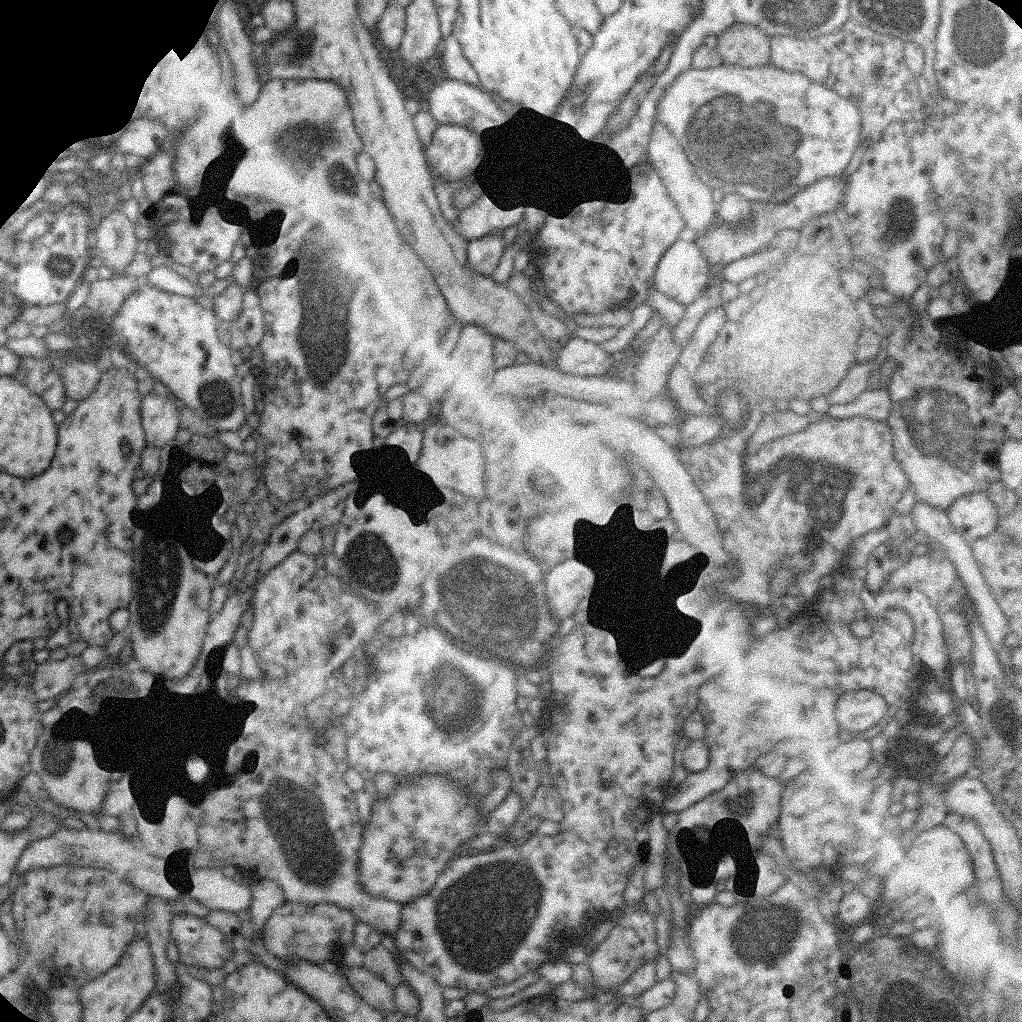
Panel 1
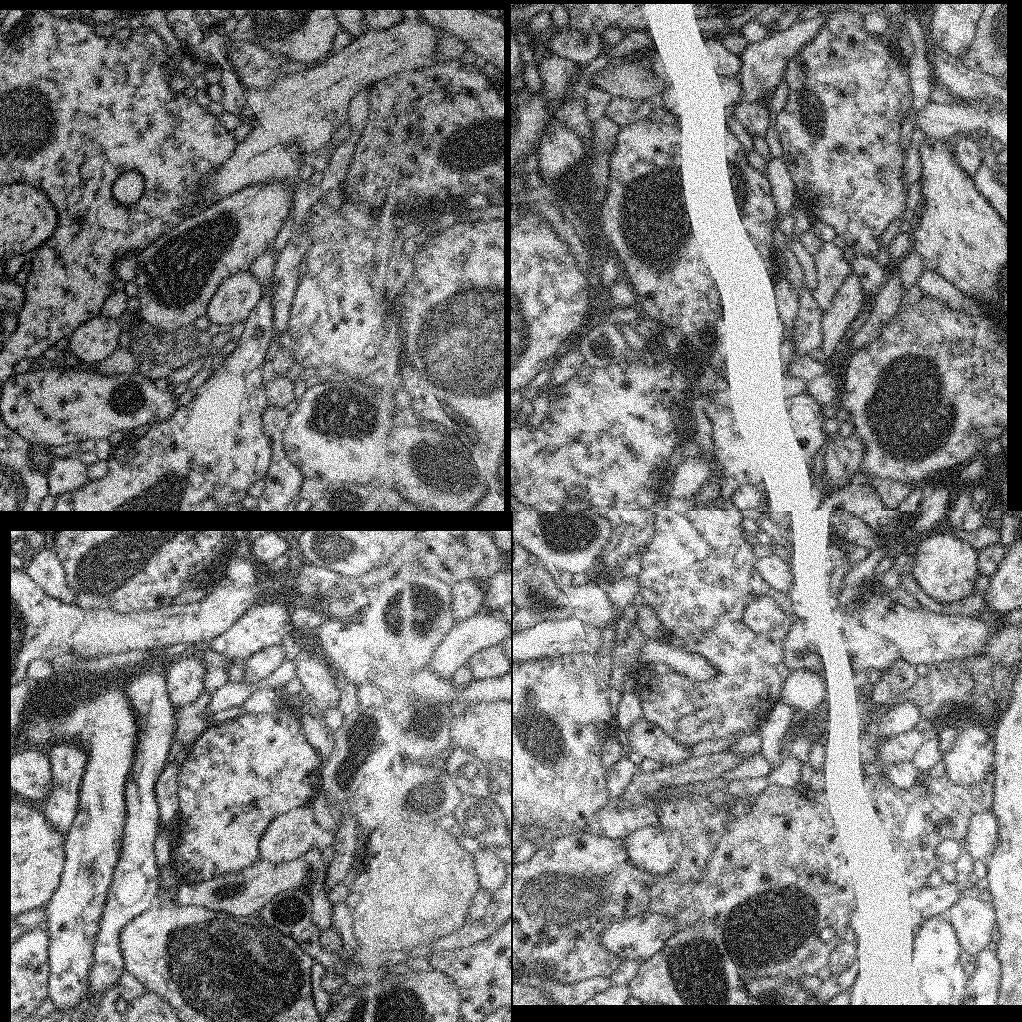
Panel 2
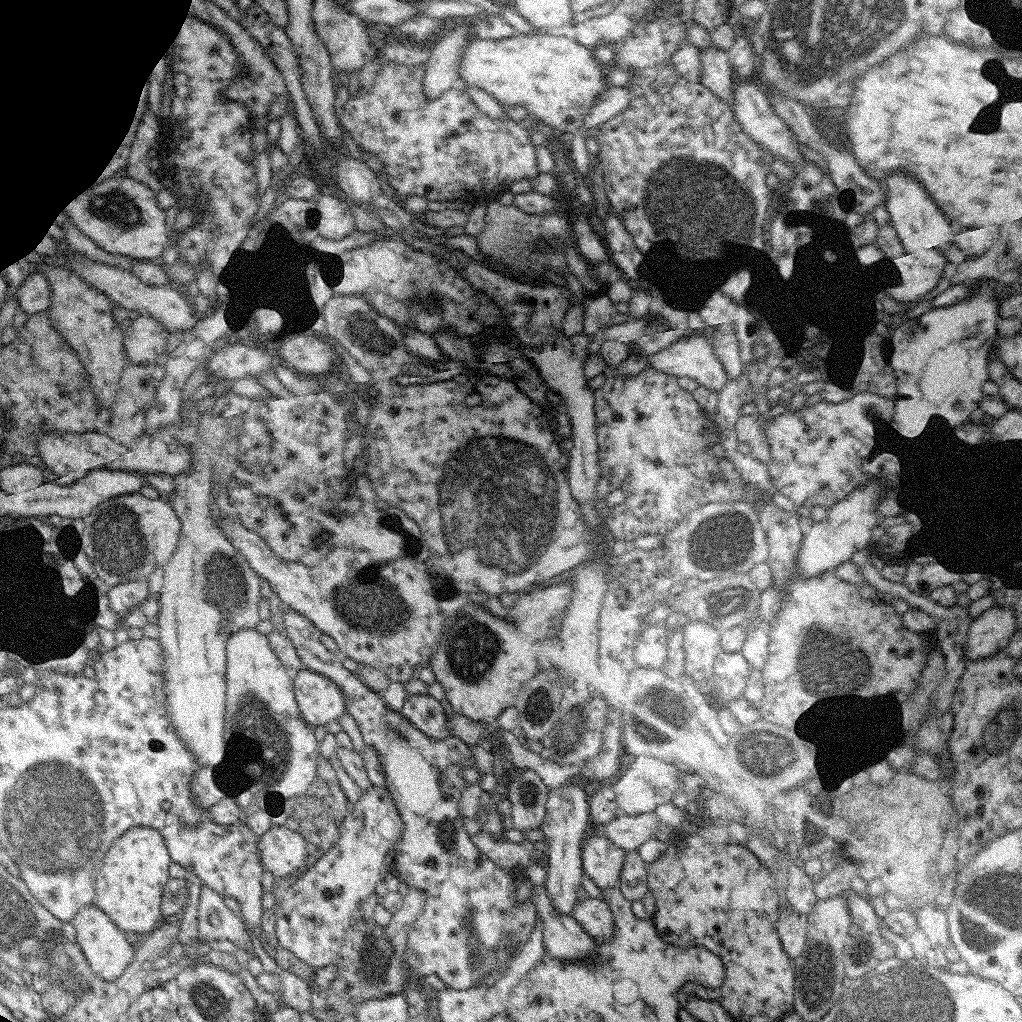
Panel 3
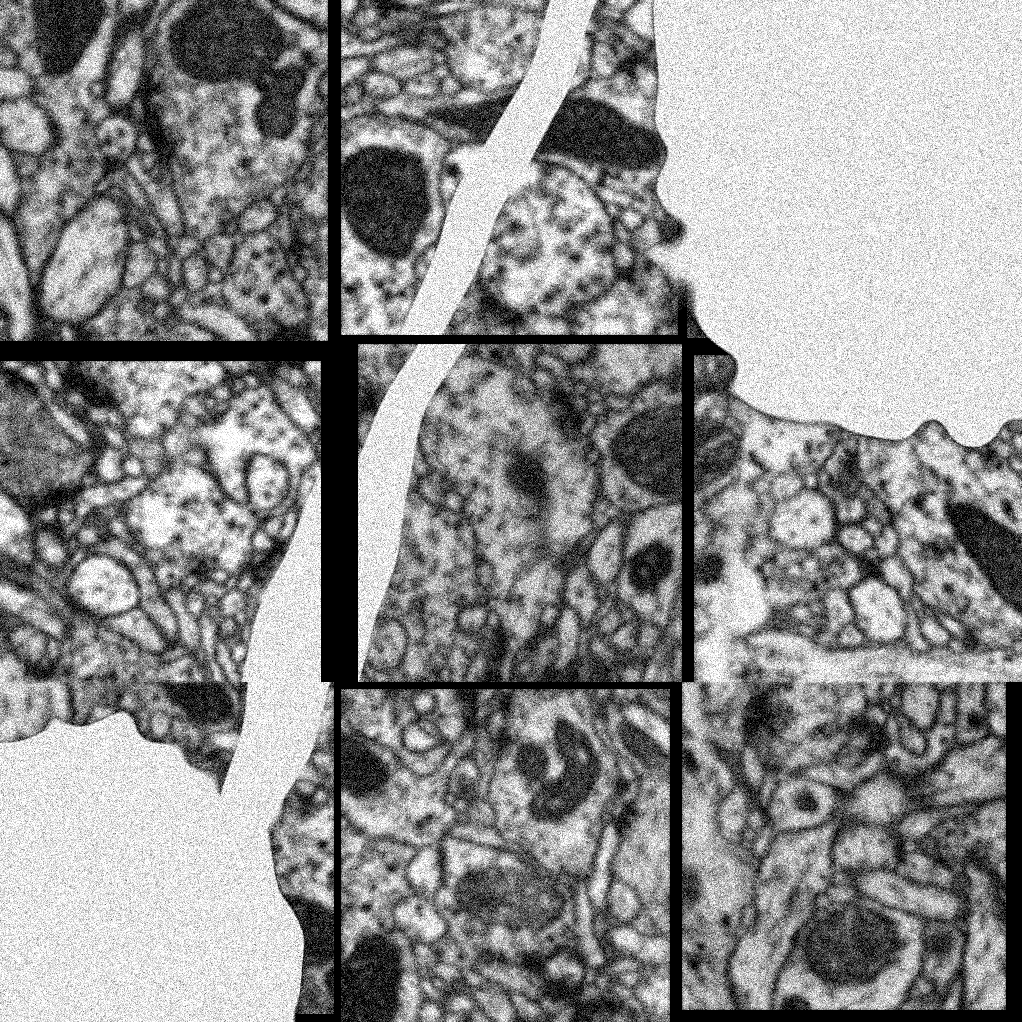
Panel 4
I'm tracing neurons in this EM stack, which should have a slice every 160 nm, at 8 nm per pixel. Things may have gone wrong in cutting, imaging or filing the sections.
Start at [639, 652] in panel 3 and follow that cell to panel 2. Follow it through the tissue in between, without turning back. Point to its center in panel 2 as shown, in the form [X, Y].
[469, 598]

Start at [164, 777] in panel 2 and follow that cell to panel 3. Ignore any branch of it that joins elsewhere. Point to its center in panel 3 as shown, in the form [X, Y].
[713, 1014]

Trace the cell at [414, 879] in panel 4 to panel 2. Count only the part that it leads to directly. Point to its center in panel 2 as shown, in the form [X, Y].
[653, 849]

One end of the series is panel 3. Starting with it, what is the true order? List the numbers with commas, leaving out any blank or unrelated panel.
3, 2, 1, 4

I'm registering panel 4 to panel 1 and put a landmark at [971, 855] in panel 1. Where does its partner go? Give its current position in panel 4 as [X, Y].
[100, 609]

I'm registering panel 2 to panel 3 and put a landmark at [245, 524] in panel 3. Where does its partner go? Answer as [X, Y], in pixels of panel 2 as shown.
[357, 124]

